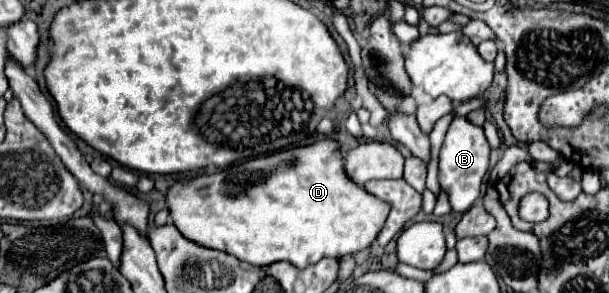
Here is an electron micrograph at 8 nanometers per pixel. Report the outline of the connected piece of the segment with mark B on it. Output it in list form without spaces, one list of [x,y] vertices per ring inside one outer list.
[[[455,117],[445,135],[441,153],[439,153],[439,183],[441,189],[449,195],[451,209],[465,213],[481,193],[481,183],[489,167],[489,143],[483,135],[483,129],[469,123],[465,117]]]

